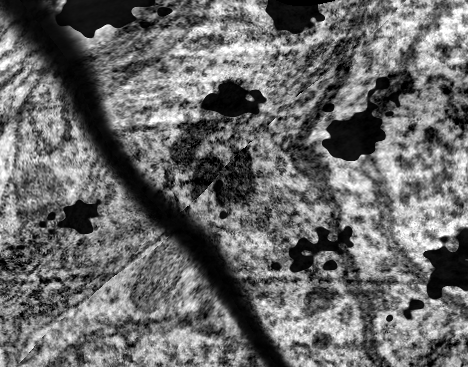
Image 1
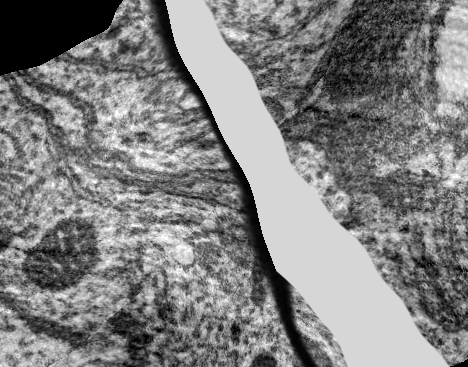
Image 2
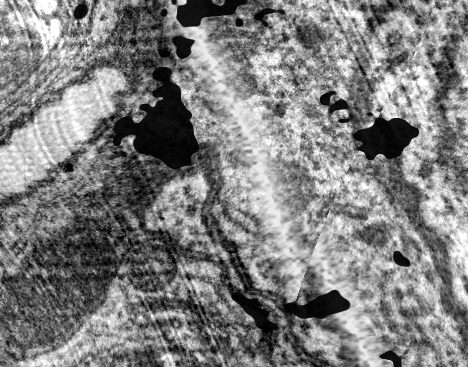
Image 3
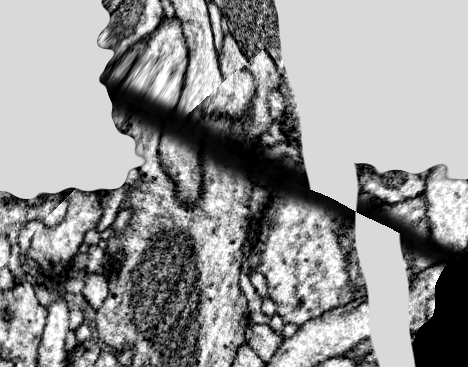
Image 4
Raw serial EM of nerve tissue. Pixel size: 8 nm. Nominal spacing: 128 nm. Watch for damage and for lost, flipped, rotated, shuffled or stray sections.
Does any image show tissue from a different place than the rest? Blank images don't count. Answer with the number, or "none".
4

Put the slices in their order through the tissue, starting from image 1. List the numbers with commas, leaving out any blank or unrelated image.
1, 3, 2

